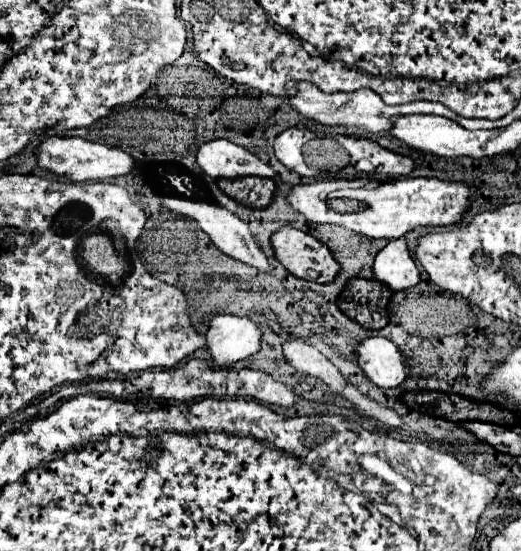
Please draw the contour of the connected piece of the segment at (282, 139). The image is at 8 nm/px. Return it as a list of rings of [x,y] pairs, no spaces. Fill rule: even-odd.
[[[291,127],[285,129],[275,137],[275,155],[277,159],[291,171],[299,173],[301,177],[315,177],[323,171],[313,169],[305,163],[303,147],[313,139],[313,131],[305,127]]]

